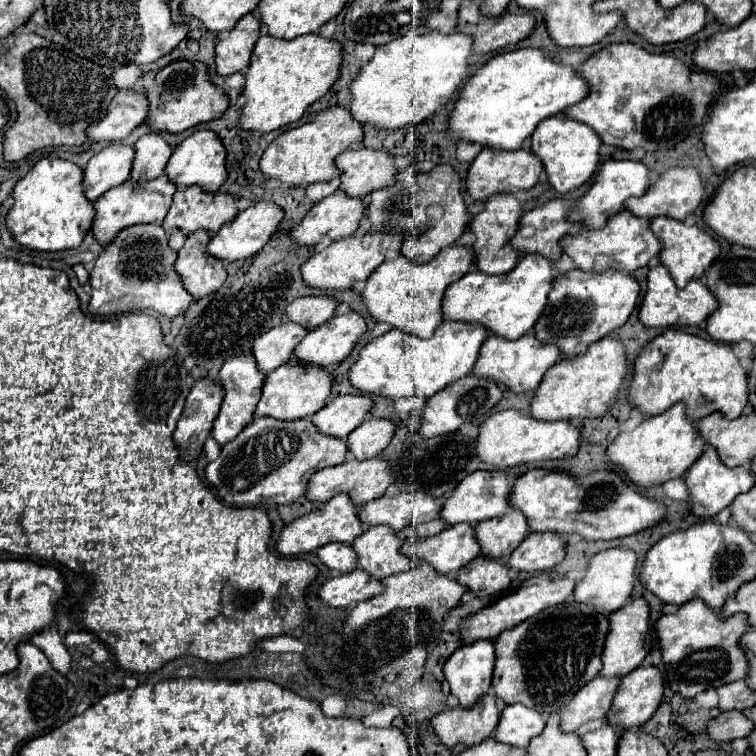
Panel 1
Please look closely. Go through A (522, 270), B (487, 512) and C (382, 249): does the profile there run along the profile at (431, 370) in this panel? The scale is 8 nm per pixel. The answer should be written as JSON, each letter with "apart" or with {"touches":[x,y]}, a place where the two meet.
{"A":{"touches":[469,322]},"B":"apart","C":"apart"}

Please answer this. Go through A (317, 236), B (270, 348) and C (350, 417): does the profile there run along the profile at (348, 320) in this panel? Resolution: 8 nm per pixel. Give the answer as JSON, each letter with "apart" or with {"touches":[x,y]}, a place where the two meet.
{"A":"apart","B":{"touches":[298,342]},"C":"apart"}

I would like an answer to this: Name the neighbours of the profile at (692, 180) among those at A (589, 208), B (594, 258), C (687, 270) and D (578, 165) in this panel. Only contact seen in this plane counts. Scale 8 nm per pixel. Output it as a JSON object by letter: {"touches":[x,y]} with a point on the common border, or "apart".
{"A":{"touches":[640,196]},"B":{"touches":[636,214]},"C":{"touches":[668,217]},"D":"apart"}

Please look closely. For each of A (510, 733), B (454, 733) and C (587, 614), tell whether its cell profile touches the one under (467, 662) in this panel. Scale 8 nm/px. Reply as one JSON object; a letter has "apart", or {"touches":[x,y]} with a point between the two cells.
{"A":"apart","B":{"touches":[475,701]},"C":{"touches":[494,664]}}

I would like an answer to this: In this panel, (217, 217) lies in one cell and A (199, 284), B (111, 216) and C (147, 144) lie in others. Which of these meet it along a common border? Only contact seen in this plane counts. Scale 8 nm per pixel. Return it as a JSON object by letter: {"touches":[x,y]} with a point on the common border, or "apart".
{"A":{"touches":[199,229]},"B":{"touches":[170,206]},"C":"apart"}

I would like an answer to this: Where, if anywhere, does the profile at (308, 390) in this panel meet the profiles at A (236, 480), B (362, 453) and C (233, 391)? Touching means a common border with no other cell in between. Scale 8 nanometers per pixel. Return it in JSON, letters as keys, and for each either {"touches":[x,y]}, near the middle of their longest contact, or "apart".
{"A":{"touches":[283,420]},"B":"apart","C":{"touches":[260,394]}}

